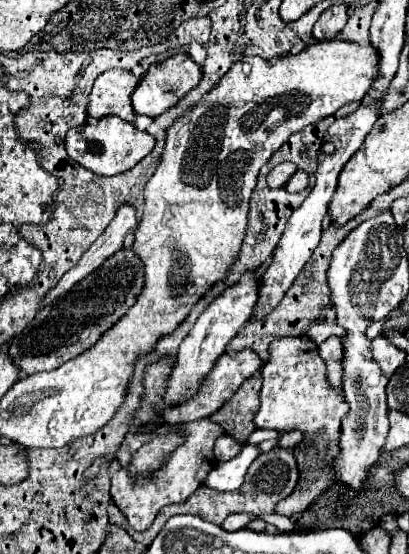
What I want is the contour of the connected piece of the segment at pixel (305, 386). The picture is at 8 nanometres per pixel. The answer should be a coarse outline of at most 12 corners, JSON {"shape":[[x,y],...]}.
{"shape":[[307,336],[269,344],[257,428],[299,430],[293,518],[335,480],[347,402]]}

